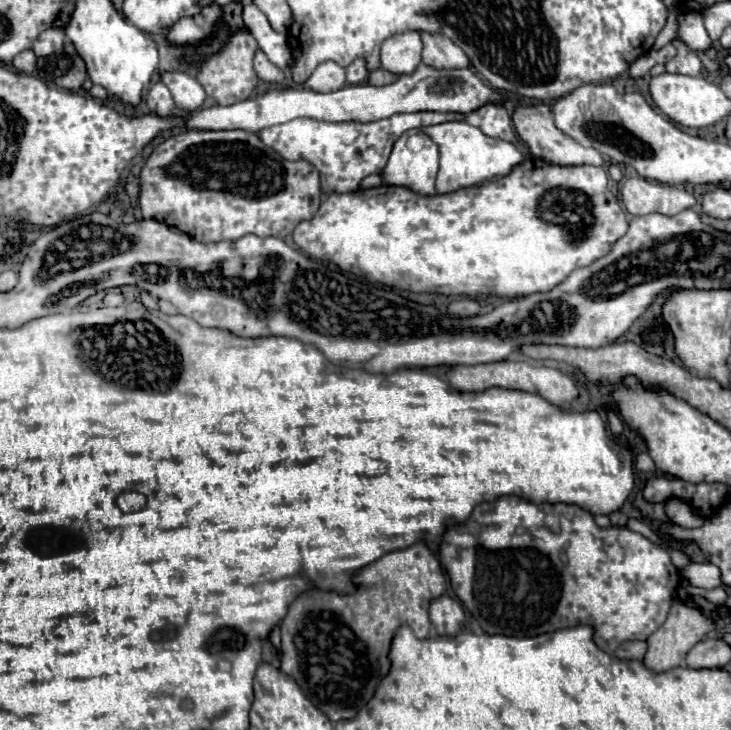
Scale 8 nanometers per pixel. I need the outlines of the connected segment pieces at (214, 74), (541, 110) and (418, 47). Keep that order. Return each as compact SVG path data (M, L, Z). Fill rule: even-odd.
M234 31L228 45L224 47L224 51L202 63L202 67L196 75L196 81L204 87L206 95L210 95L216 103L228 105L228 103L240 103L240 99L248 99L248 95L254 91L254 87L258 83L256 71L252 67L252 57L254 57L256 49L258 49L256 43L240 43L240 31Z
M544 103L518 105L512 115L512 121L514 121L518 137L526 143L532 157L540 157L540 159L544 159L548 163L556 163L556 165L602 165L602 155L596 149L582 147L574 139L570 139L568 135L564 135L562 131L556 129L550 105L544 105Z
M406 31L388 37L382 43L382 69L402 75L402 73L412 73L420 65L420 55L422 55L422 39L420 33L416 31Z

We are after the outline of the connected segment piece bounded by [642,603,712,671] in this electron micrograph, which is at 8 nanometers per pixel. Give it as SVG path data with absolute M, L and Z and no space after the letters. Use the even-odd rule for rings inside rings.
M674 603L670 607L670 613L668 613L668 619L664 621L664 625L648 637L648 641L646 641L648 651L646 651L644 659L642 659L642 663L650 671L670 671L672 667L682 667L684 659L686 659L686 653L698 641L702 641L702 637L708 631L712 631L712 621L700 609L692 609L692 607L686 607L682 603Z

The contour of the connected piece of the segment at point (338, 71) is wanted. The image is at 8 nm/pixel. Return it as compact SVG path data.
M326 61L326 63L318 65L316 71L312 73L312 77L306 81L306 87L314 89L314 91L336 91L344 85L346 85L344 69L334 61Z

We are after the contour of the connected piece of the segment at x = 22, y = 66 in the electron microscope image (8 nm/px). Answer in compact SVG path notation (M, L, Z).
M22 51L20 55L16 55L14 59L14 67L22 73L34 73L36 71L36 55L34 51Z

